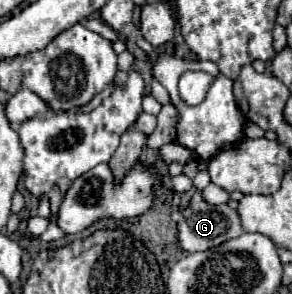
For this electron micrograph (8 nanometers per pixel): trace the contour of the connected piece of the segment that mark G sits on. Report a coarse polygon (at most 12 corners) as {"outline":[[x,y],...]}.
{"outline":[[206,170],[194,178],[194,196],[178,224],[186,252],[202,252],[238,238],[238,212],[202,198]]}

